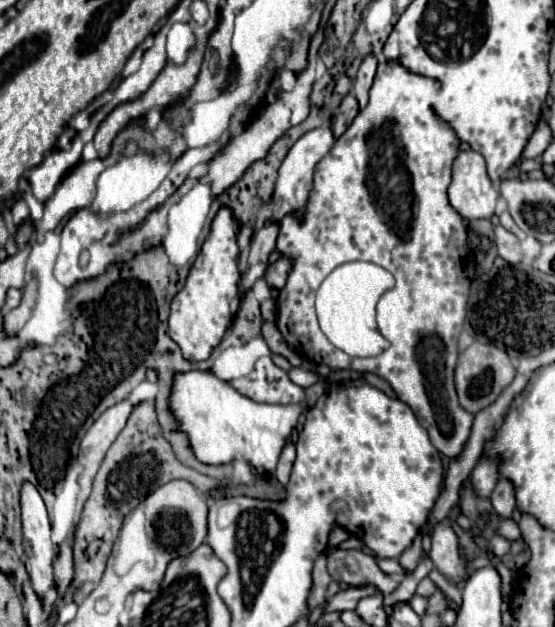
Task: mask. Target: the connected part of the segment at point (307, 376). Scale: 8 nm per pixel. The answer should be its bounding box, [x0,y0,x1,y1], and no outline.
[289,368,319,388]

